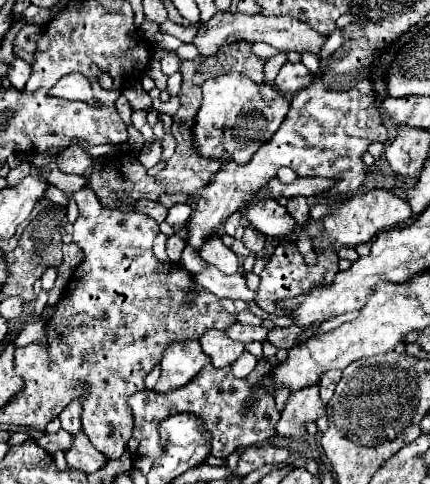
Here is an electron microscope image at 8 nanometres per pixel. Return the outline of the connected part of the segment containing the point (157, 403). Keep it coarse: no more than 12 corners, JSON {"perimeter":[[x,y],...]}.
{"perimeter":[[205,366],[191,384],[129,398],[133,458],[163,456],[159,422],[195,414],[211,434],[211,454],[275,436],[273,396],[231,368]]}

